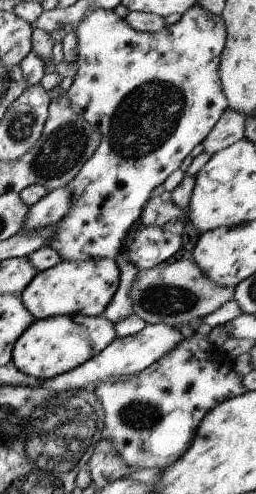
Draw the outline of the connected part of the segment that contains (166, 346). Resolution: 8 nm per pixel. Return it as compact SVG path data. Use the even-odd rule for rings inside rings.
M146 324L143 329L134 335L115 337L99 354L66 373L47 379L42 382L40 387L53 389L54 391L85 388L88 384L96 384L97 386L105 382L104 380L107 380L109 376L115 378L115 376L129 376L129 374L140 373L144 368L173 350L183 338L182 332L175 325Z

